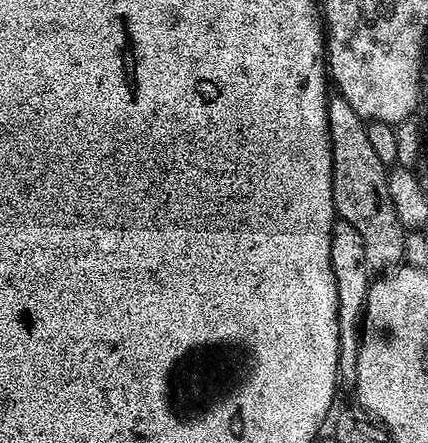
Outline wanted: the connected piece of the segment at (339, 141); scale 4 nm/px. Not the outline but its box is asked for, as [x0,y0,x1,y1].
[327,95,407,271]

